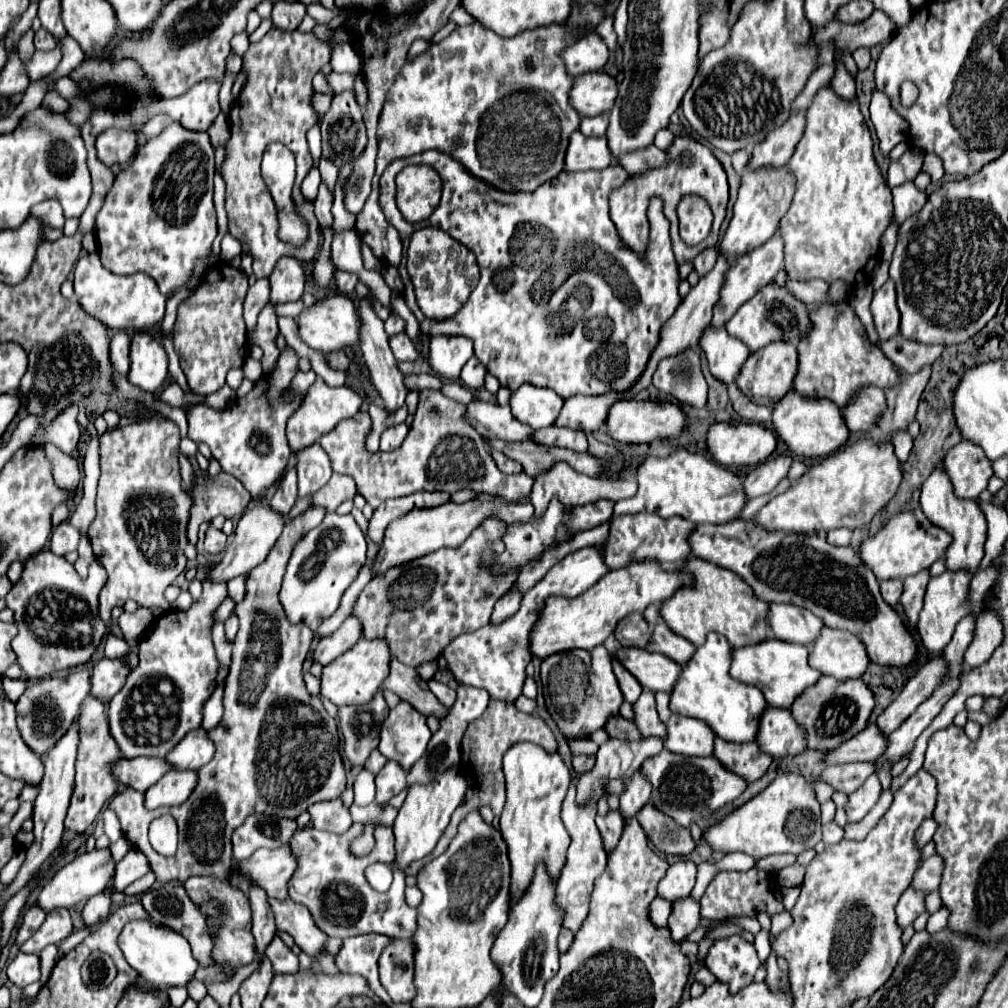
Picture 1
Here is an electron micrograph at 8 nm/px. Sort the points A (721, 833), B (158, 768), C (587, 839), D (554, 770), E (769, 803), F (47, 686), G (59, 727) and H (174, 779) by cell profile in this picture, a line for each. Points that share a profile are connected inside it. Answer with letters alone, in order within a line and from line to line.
A E
B
C
D
F G
H

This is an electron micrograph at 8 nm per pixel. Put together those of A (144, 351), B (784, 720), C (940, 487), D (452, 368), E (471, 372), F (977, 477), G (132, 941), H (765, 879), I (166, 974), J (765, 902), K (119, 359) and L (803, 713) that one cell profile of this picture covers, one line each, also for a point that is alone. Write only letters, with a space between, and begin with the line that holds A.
A
B
C
D
E
F
G I
H J
K
L

